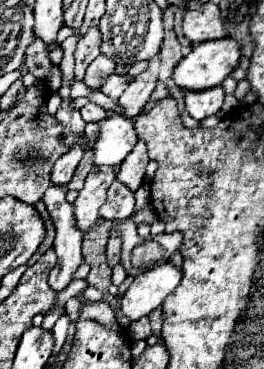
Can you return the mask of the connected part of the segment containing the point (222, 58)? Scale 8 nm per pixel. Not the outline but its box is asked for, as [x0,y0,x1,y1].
[174,38,240,90]

